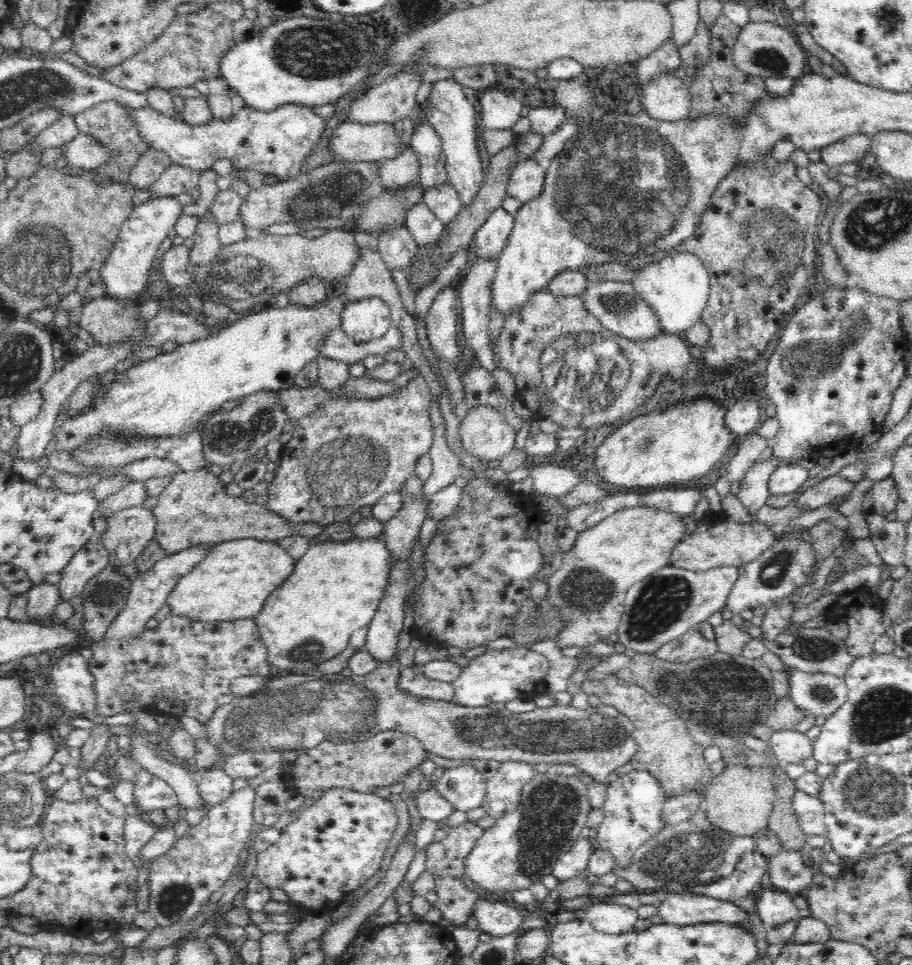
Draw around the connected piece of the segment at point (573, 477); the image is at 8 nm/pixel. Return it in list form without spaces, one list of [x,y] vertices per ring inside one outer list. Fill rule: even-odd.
[[[551,463],[534,464],[530,469],[533,488],[540,494],[560,498],[568,494],[577,484],[585,481],[585,475],[574,469],[556,466]]]

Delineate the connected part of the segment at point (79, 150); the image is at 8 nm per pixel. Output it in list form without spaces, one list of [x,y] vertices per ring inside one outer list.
[[[79,133],[69,143],[64,143],[61,146],[61,153],[70,167],[78,167],[86,171],[105,165],[111,157],[111,152],[108,152],[92,136],[83,133]]]

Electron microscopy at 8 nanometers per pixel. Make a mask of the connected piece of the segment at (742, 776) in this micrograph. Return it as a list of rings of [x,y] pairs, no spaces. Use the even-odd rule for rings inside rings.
[[[725,765],[722,773],[713,777],[705,792],[706,806],[703,808],[712,824],[720,827],[734,837],[754,836],[760,829],[766,829],[774,802],[776,801],[776,789],[772,783],[772,769],[770,765],[755,769],[746,765]]]

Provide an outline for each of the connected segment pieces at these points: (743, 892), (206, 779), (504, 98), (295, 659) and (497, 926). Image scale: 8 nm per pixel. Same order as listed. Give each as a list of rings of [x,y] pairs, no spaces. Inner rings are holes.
[[[752,850],[742,856],[736,864],[736,870],[729,877],[706,884],[696,882],[696,886],[692,887],[690,892],[740,903],[747,894],[766,883],[767,870],[766,857],[759,850]]]
[[[220,767],[201,771],[196,782],[199,795],[208,806],[221,804],[233,793],[232,777]]]
[[[510,88],[505,91],[490,89],[480,100],[482,123],[485,129],[512,130],[521,118],[522,102],[510,94]]]
[[[384,534],[376,539],[355,537],[344,542],[331,542],[322,538],[316,545],[311,545],[306,554],[296,561],[292,576],[268,596],[268,602],[264,604],[260,614],[253,618],[260,640],[268,651],[268,665],[298,675],[338,656],[347,647],[352,632],[368,627],[378,612],[390,584],[392,564],[394,558],[386,549]]]
[[[479,898],[472,910],[476,917],[478,927],[482,932],[493,937],[506,936],[518,930],[524,921],[523,908],[518,907],[509,900],[488,901]]]

